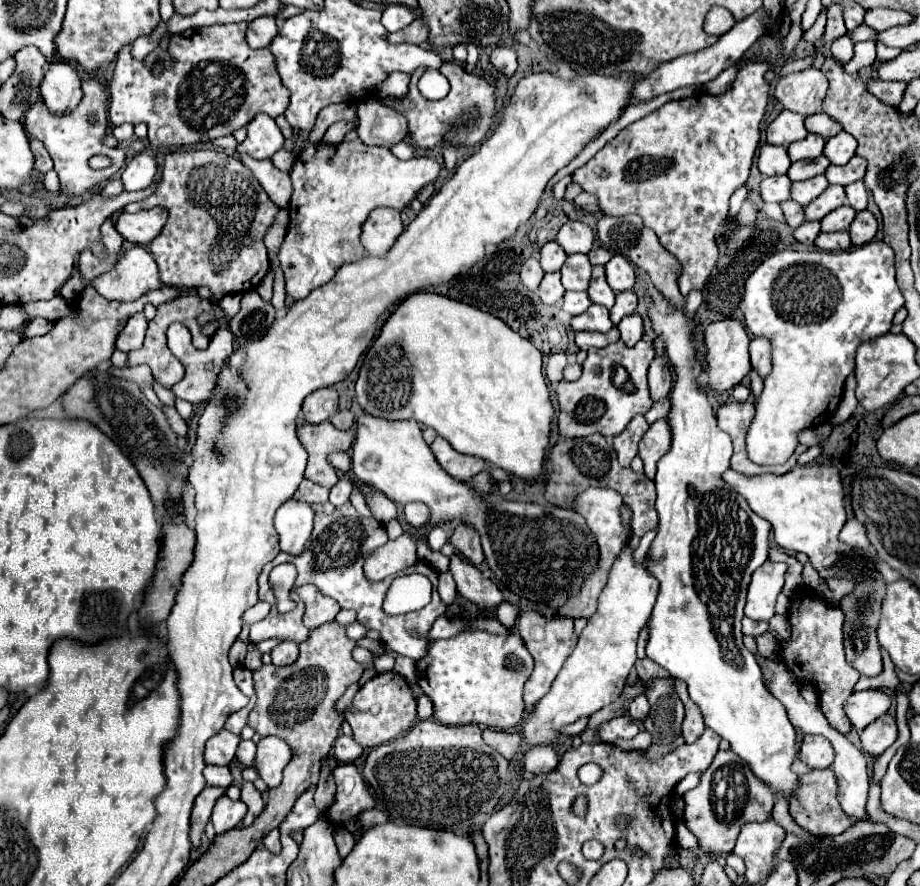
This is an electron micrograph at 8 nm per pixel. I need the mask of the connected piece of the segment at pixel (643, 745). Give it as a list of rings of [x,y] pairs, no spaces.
[[[641,731],[633,739],[619,739],[612,743],[624,750],[647,749],[652,743],[652,736],[646,731]]]

